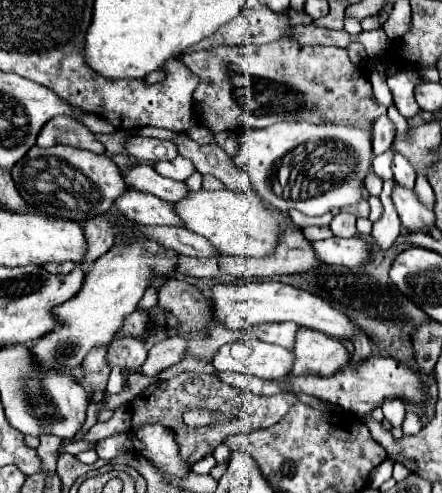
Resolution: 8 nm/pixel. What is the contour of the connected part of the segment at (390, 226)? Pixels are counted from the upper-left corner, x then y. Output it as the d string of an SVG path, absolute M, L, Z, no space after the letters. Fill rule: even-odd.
M394 178L386 180L384 182L384 188L382 188L382 194L380 194L380 200L382 200L382 206L384 206L384 214L378 222L374 222L374 230L372 230L372 236L376 240L376 246L380 250L388 250L398 234L400 234L400 218L396 214L396 208L394 208L394 202L392 202L392 186L394 186Z

